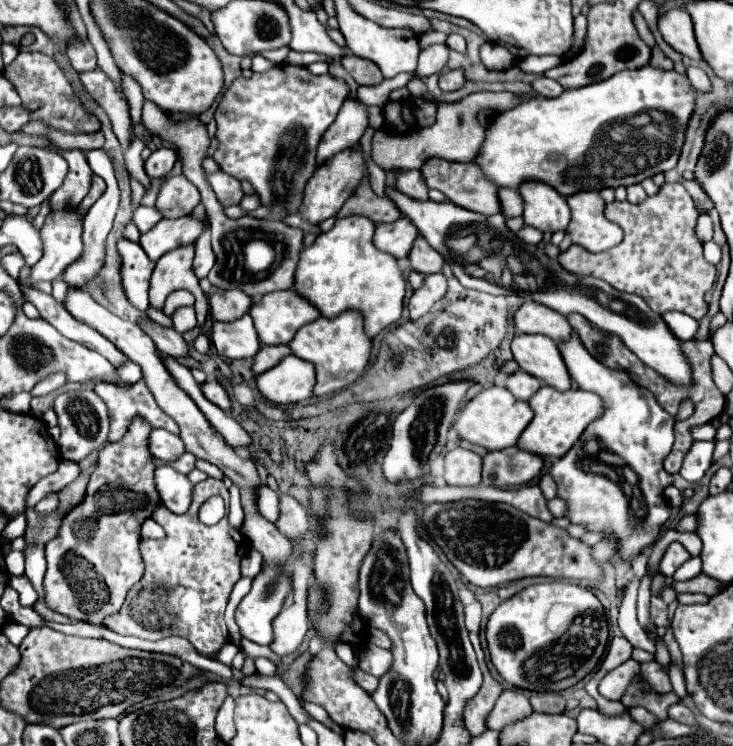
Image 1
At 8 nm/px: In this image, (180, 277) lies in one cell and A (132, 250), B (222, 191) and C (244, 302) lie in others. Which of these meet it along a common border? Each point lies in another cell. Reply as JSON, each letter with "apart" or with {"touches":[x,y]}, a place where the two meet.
{"A":{"touches":[149,282]},"B":"apart","C":{"touches":[208,303]}}

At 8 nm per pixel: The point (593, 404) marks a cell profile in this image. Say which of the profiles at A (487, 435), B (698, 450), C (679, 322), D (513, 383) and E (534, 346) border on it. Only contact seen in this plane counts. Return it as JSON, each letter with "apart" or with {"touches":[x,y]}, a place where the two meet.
{"A":{"touches":[529,422]},"B":"apart","C":"apart","D":{"touches":[534,393]},"E":{"touches":[557,388]}}

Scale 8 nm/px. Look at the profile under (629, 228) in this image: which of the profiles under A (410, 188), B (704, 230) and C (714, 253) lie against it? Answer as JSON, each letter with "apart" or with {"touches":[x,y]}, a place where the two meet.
{"A":"apart","B":{"touches":[696,233]},"C":{"touches":[706,259]}}

